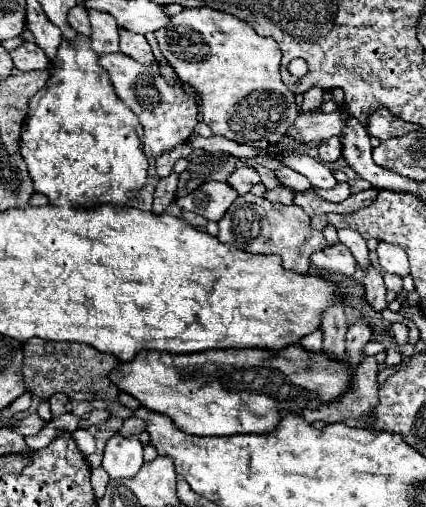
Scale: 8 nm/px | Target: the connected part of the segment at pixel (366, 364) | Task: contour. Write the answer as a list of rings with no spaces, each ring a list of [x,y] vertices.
[[[364,357],[362,365],[358,365],[352,389],[338,401],[330,405],[322,405],[322,409],[306,411],[302,417],[308,423],[324,421],[324,423],[342,423],[346,419],[364,419],[374,415],[374,407],[378,405],[378,363],[374,357]]]

